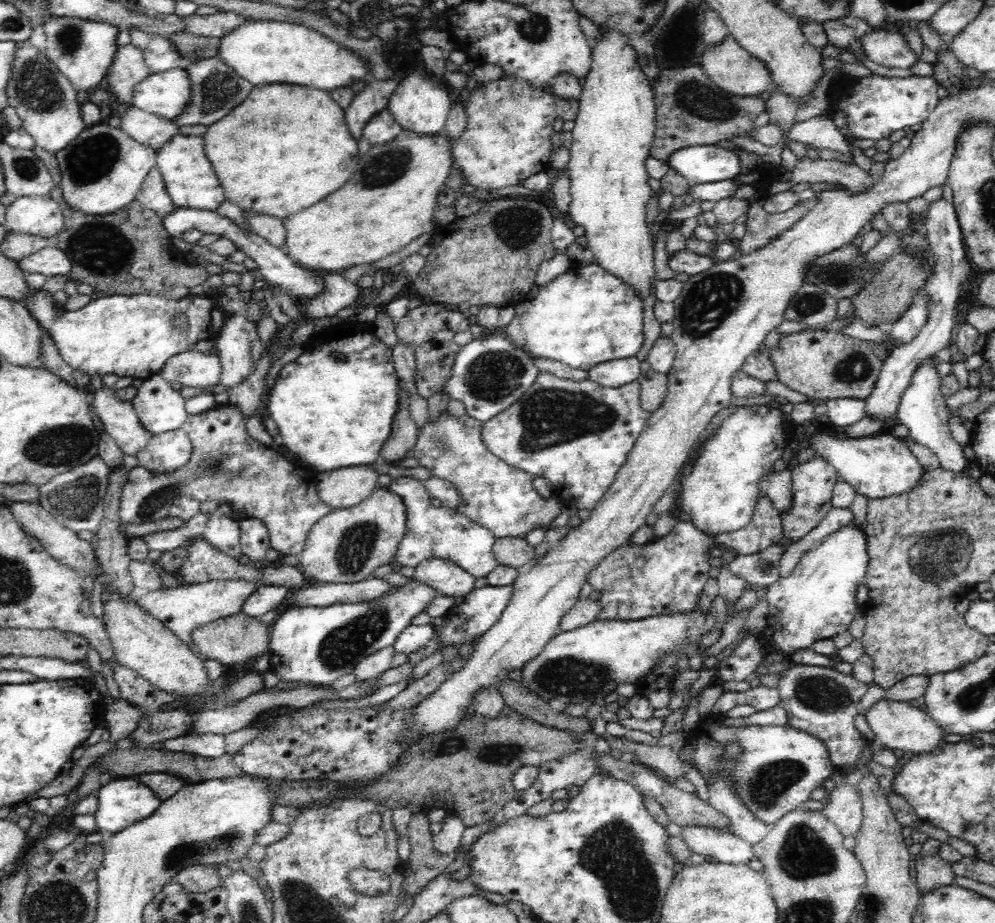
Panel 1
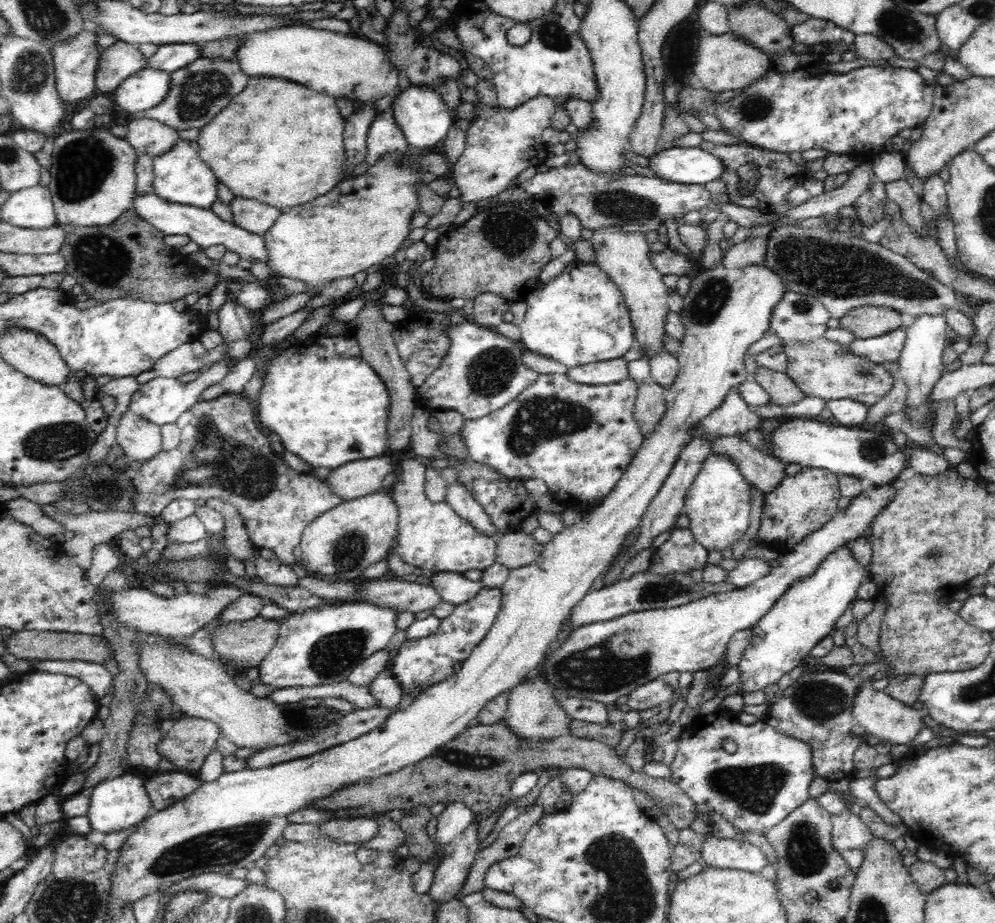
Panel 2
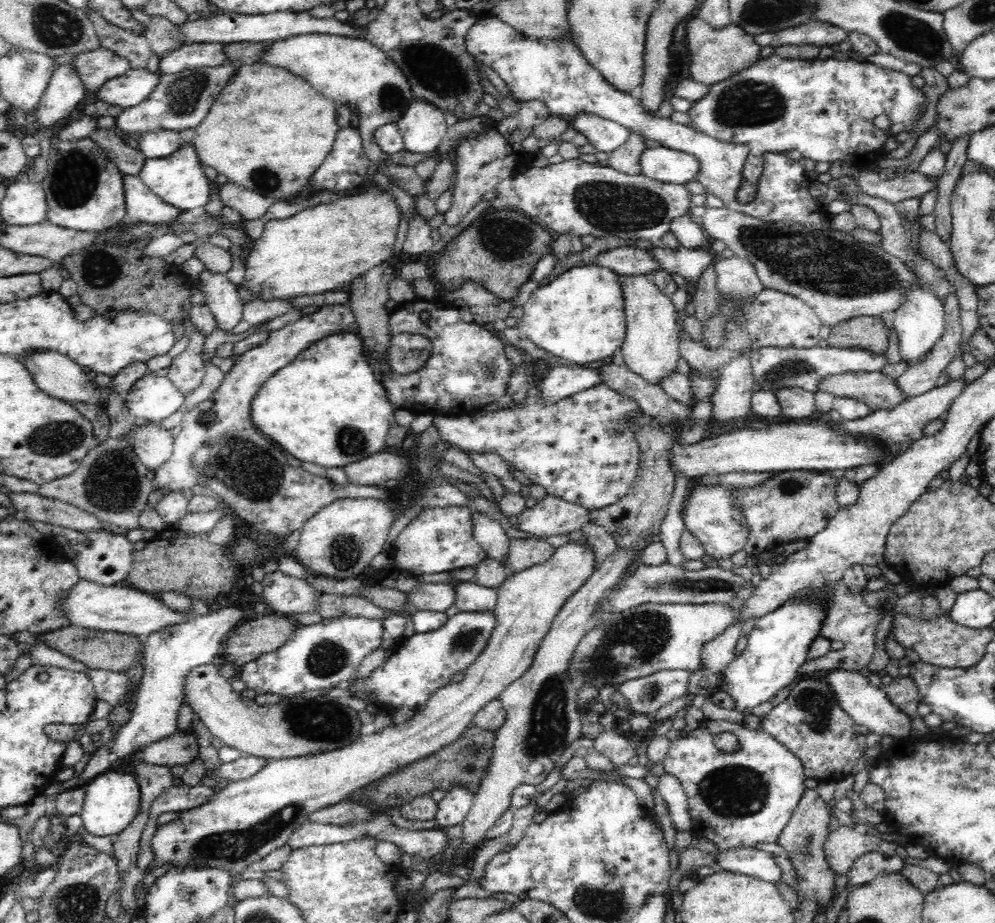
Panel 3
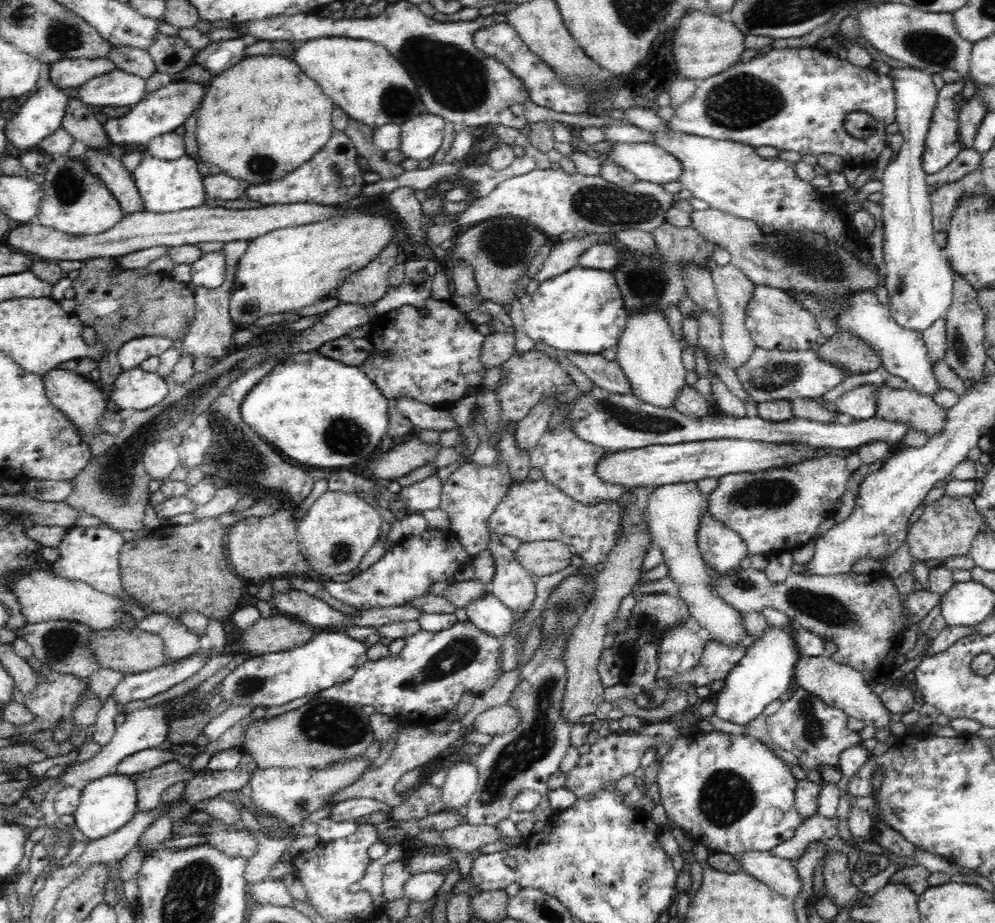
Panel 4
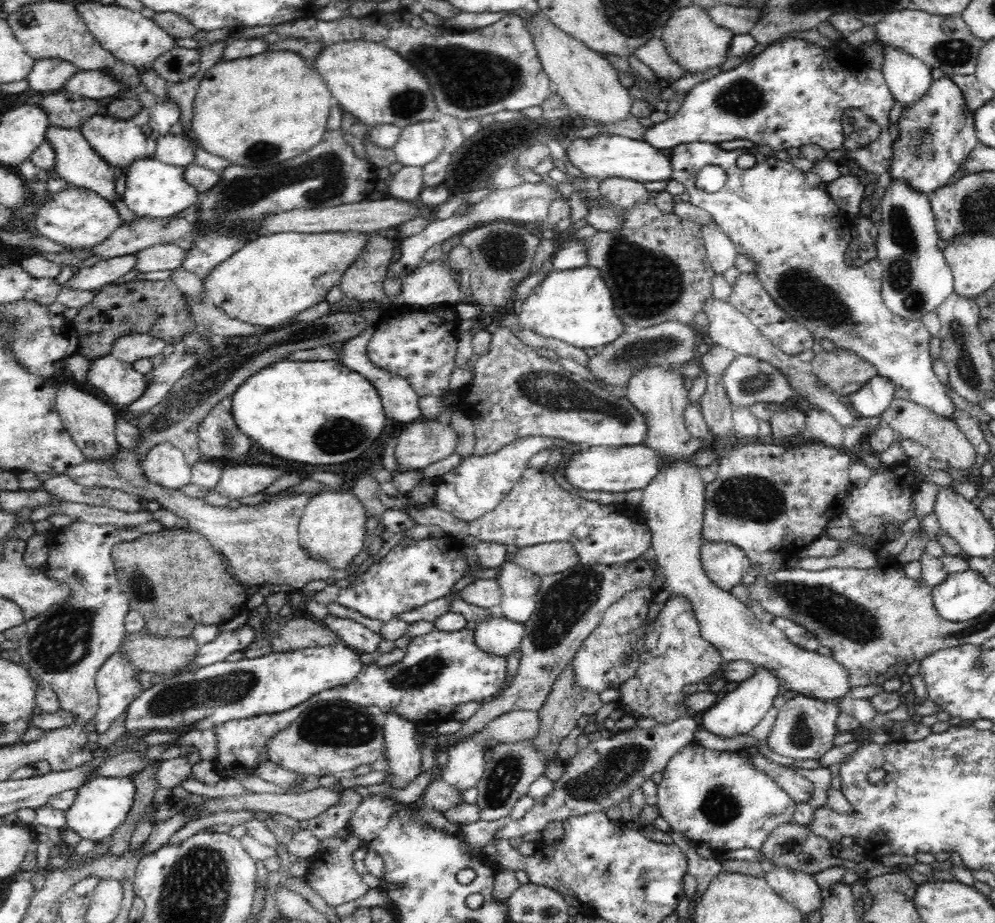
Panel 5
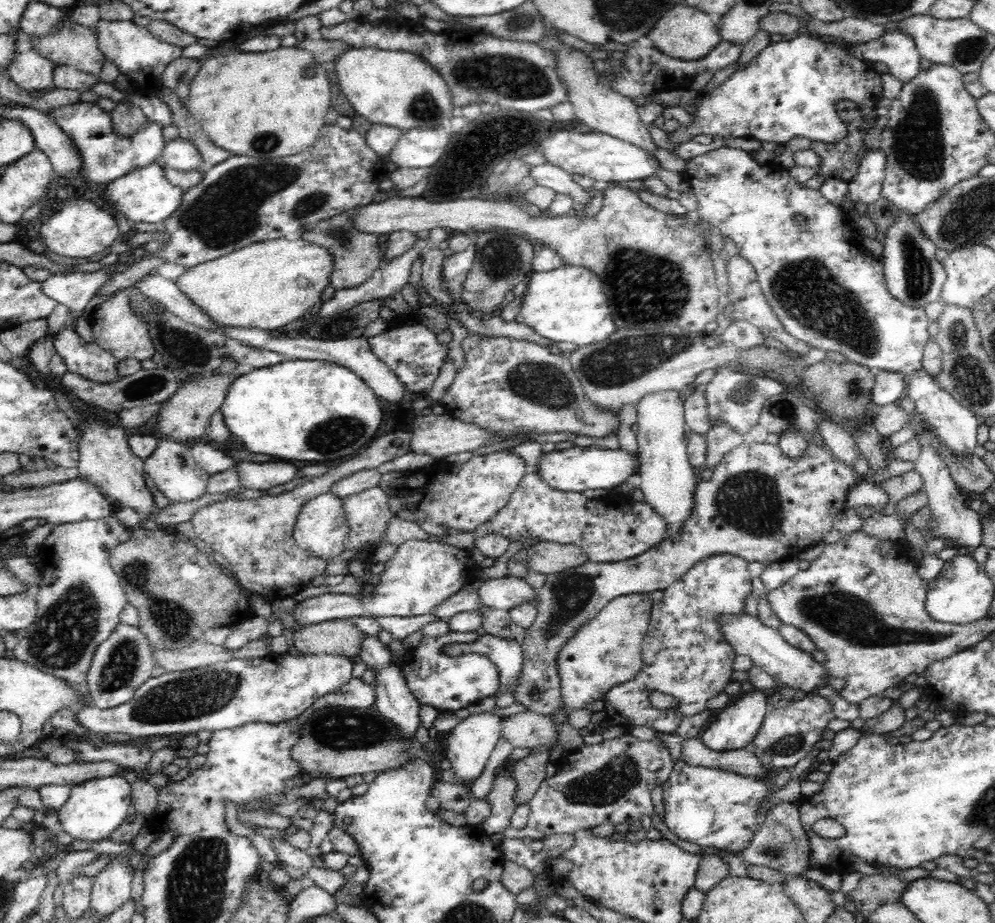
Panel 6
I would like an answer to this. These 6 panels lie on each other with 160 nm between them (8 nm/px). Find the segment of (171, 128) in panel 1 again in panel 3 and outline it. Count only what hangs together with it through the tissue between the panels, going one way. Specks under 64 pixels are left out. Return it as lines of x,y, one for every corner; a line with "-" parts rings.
148,129
138,140
139,150
147,159
170,156
183,146
179,132
170,129

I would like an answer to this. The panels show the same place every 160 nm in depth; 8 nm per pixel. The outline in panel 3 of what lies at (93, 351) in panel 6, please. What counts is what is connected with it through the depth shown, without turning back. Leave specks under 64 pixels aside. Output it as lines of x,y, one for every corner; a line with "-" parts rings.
155,373
142,375
125,394
127,410
139,422
162,422
184,407
186,394
182,394
166,376

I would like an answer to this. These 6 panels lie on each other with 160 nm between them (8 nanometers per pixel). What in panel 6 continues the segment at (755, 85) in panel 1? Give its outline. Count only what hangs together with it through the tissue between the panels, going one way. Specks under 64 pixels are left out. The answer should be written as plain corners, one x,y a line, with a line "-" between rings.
678,4
666,11
646,38
650,40
651,46
660,49
664,54
687,62
704,59
722,42
721,34
718,33
717,18
685,4

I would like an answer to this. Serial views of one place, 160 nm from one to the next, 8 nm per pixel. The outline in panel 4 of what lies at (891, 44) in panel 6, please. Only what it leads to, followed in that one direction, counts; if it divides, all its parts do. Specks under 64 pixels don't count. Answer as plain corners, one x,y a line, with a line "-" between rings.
891,68
887,74
897,88
895,121
903,136
903,145
895,160
883,171
882,226
883,258
886,263
885,287
888,291
889,313
898,326
910,332
926,332
945,315
953,299
954,275
944,257
943,248
934,240
930,210
930,192
922,166
925,140
936,108
938,90
927,70

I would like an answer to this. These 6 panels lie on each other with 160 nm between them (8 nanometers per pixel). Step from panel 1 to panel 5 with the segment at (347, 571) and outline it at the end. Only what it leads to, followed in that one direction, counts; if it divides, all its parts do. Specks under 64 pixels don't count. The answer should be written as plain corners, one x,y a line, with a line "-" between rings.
330,489
320,491
318,494
314,494
310,498
310,501
307,502
307,506
301,517
299,523
299,545
306,549
308,555
321,560
328,567
334,568
335,571
346,570
348,562
363,549
368,516
365,507
354,494

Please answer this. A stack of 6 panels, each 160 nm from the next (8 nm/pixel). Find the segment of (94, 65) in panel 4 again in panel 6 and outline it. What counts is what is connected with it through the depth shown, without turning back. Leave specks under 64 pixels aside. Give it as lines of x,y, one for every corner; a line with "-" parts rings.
22,31
17,34
18,56
8,75
20,88
41,92
53,84
54,62
33,50
27,36

